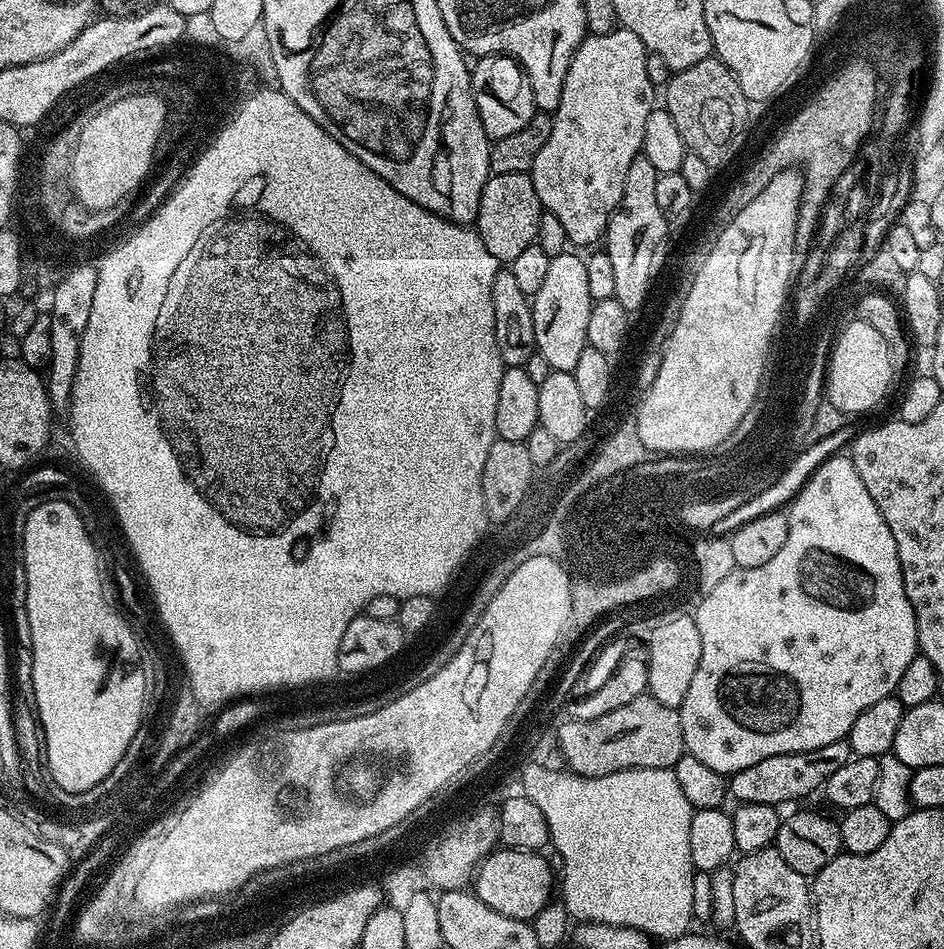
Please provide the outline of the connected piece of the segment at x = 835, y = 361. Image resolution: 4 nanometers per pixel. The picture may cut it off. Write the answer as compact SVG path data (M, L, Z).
M858 318L841 327L827 361L827 403L843 414L868 412L887 394L892 380L894 374L890 370L890 350L882 334Z

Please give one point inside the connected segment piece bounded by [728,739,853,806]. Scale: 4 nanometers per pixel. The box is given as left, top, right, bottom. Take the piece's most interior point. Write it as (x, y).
(781, 777)

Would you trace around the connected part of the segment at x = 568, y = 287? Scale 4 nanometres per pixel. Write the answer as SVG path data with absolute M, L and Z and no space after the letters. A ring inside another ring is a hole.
M569 250L552 257L546 279L530 300L536 351L546 358L553 372L572 372L574 366L578 366L578 354L588 347L586 325L590 322L594 301L590 298L585 257L575 256L574 252Z

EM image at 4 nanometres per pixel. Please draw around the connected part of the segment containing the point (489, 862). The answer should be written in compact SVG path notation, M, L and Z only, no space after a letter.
M501 847L494 850L476 869L474 895L490 910L506 914L506 918L532 921L553 899L552 868L548 865L547 855L538 852L519 852L513 848Z

